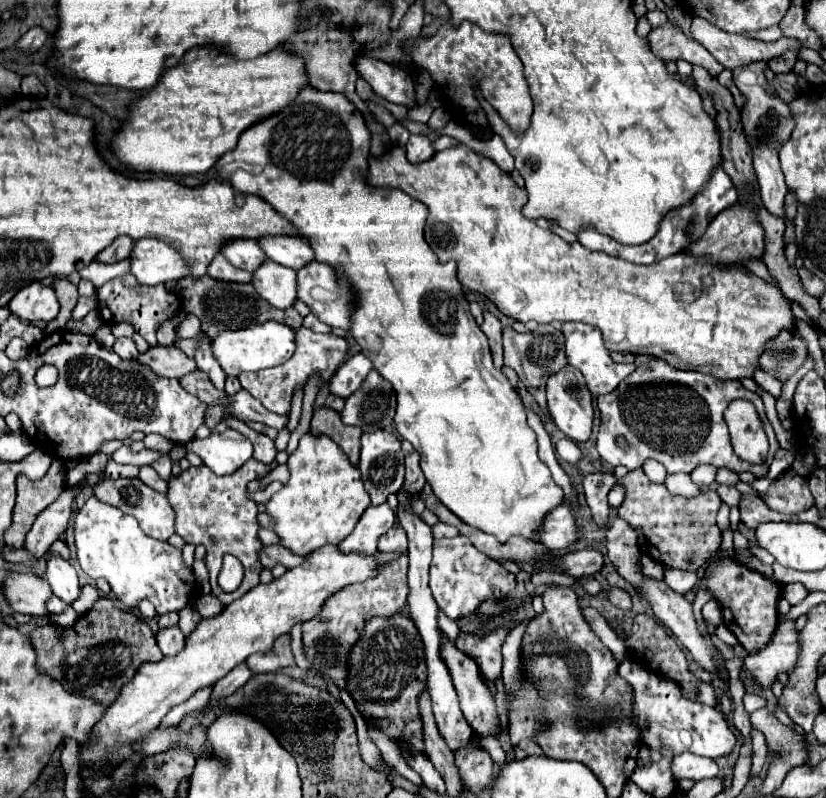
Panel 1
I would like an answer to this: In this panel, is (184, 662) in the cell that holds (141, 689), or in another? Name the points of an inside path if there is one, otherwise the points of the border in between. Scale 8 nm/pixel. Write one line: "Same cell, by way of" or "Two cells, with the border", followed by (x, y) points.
Same cell, by way of (162, 682)

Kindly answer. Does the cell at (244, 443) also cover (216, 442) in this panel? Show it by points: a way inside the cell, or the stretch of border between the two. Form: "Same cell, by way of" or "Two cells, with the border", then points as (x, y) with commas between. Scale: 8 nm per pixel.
Same cell, by way of (231, 446)

